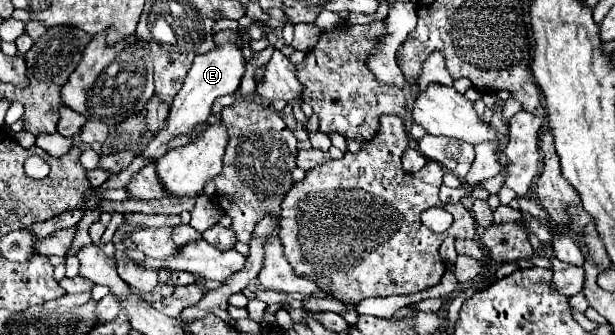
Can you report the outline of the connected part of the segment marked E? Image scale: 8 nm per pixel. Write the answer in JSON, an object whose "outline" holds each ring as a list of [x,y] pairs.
{"outline":[[[222,44],[216,50],[212,50],[210,54],[202,54],[198,60],[194,60],[182,90],[176,94],[172,106],[170,106],[170,114],[166,118],[166,126],[162,130],[158,130],[150,142],[142,148],[140,156],[146,160],[154,160],[158,162],[166,152],[168,152],[168,142],[174,140],[180,134],[186,134],[190,130],[194,130],[196,126],[208,122],[210,118],[210,108],[212,102],[218,96],[226,96],[226,94],[236,94],[238,86],[240,86],[240,78],[244,74],[244,56],[240,52],[240,48],[236,44]]]}

